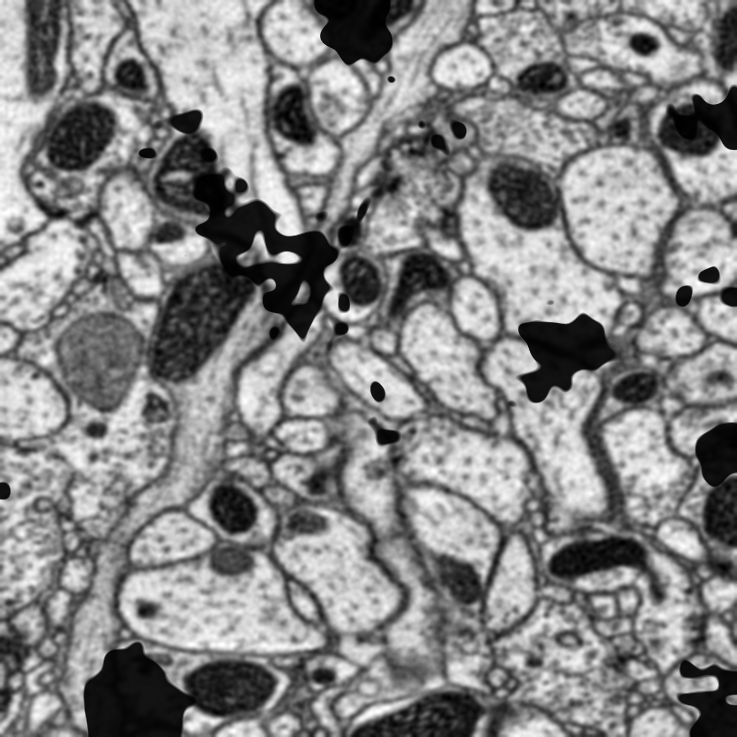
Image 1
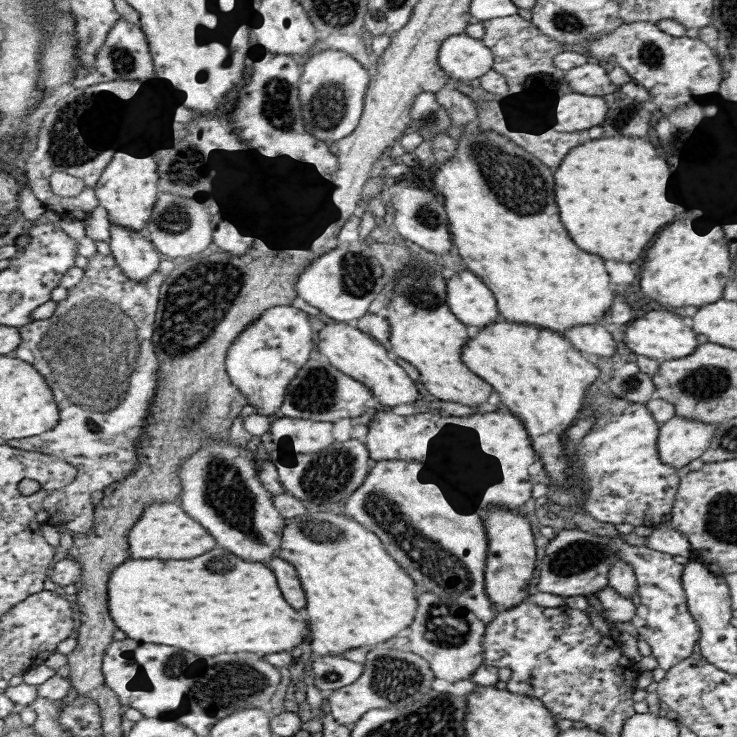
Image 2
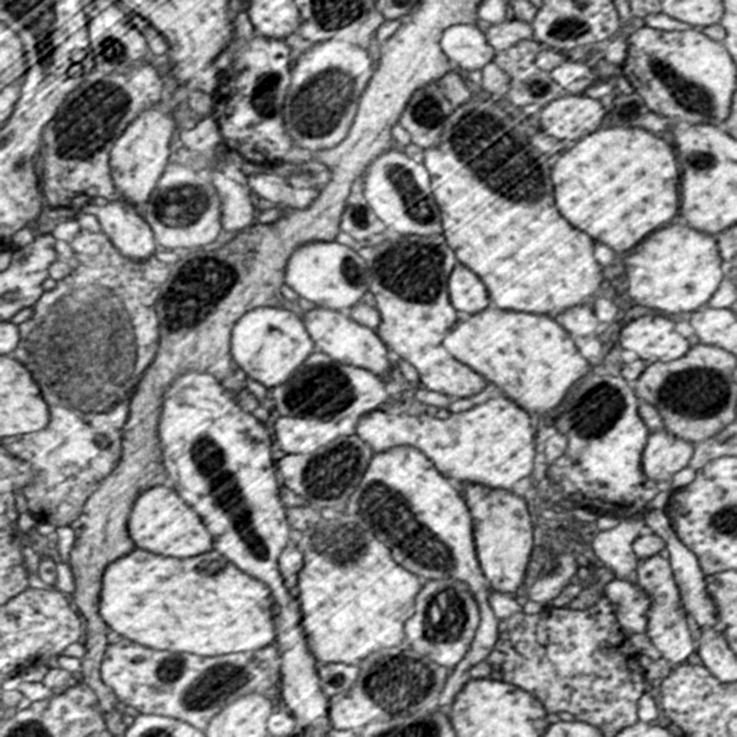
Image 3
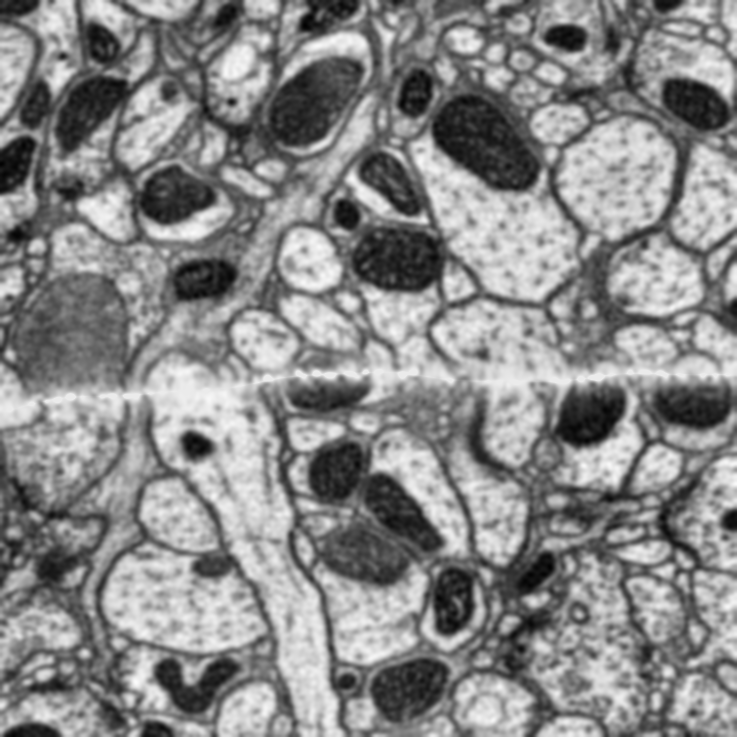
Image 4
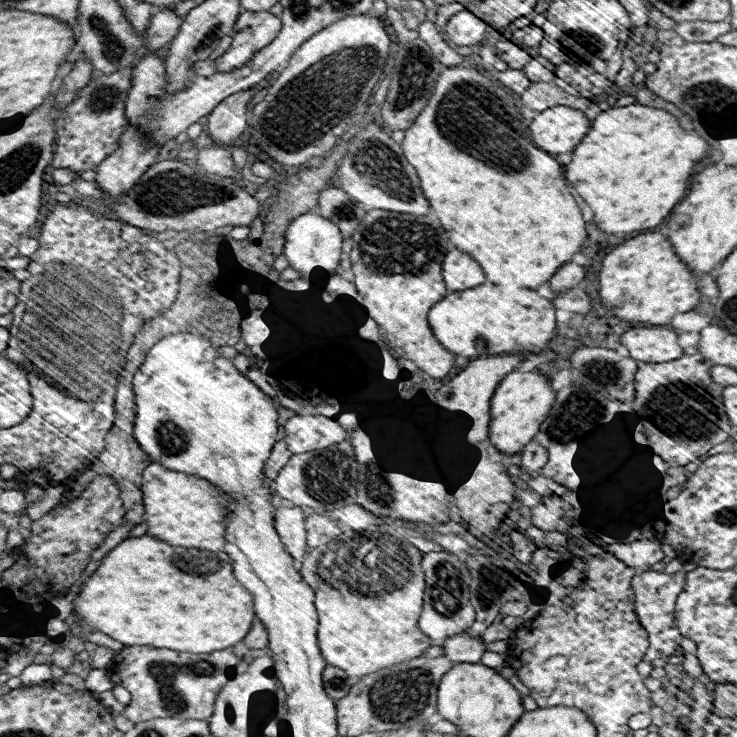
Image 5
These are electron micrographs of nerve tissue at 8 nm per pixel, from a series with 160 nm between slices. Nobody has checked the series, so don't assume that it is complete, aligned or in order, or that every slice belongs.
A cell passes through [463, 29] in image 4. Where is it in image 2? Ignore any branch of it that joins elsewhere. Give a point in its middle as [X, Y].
[463, 58]

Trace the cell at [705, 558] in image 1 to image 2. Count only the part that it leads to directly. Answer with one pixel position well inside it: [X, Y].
[662, 539]

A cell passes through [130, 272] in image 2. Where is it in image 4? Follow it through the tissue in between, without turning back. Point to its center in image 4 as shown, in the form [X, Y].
[111, 209]

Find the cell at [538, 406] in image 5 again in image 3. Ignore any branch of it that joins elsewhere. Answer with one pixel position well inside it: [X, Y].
[492, 444]

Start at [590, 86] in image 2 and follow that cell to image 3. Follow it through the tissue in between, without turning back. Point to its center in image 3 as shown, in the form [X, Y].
[573, 78]

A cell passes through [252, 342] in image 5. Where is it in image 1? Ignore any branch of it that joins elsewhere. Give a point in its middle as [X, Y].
[260, 405]

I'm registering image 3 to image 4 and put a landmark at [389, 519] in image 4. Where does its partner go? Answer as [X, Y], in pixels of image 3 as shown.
[383, 520]

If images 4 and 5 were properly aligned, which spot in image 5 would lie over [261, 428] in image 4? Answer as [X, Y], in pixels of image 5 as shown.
[255, 429]

